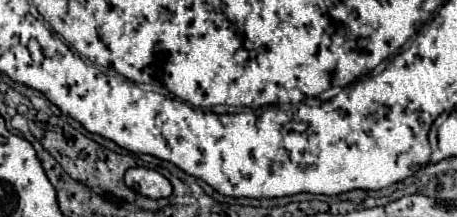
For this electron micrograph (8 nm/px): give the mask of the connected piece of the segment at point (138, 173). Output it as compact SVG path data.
M144 167L128 169L124 181L130 189L134 189L140 195L150 197L150 199L170 197L170 193L172 193L170 181L164 175L160 175L158 171L152 171L152 169L144 169Z

